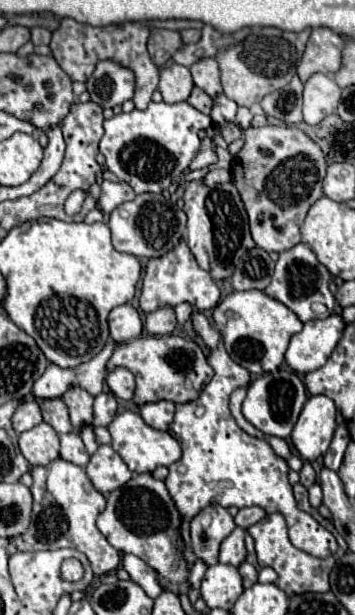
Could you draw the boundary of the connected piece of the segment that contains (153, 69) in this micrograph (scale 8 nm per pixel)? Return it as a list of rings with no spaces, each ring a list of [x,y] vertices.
[[[64,18],[64,20],[60,20],[60,26],[52,32],[50,50],[52,50],[54,60],[60,64],[60,68],[72,80],[78,80],[78,82],[86,82],[92,76],[92,72],[100,60],[114,60],[120,66],[130,68],[136,76],[134,104],[138,110],[146,110],[146,106],[152,100],[152,92],[158,88],[158,80],[160,80],[160,70],[152,62],[152,58],[146,50],[148,36],[150,36],[148,26],[144,26],[140,22],[126,22],[126,24],[114,24],[114,26],[106,26],[106,28],[94,28],[88,24],[80,24],[72,18]]]

